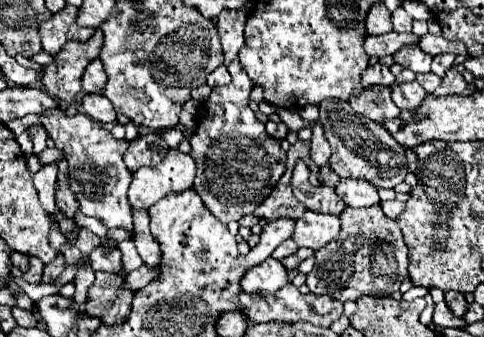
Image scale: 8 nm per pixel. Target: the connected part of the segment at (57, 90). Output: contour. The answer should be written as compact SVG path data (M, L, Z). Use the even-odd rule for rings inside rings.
M97 29L93 37L85 43L67 41L61 53L55 55L53 63L43 65L41 75L43 89L49 95L59 97L61 101L73 101L81 91L81 75L85 67L99 57L101 45L103 45L101 29Z

